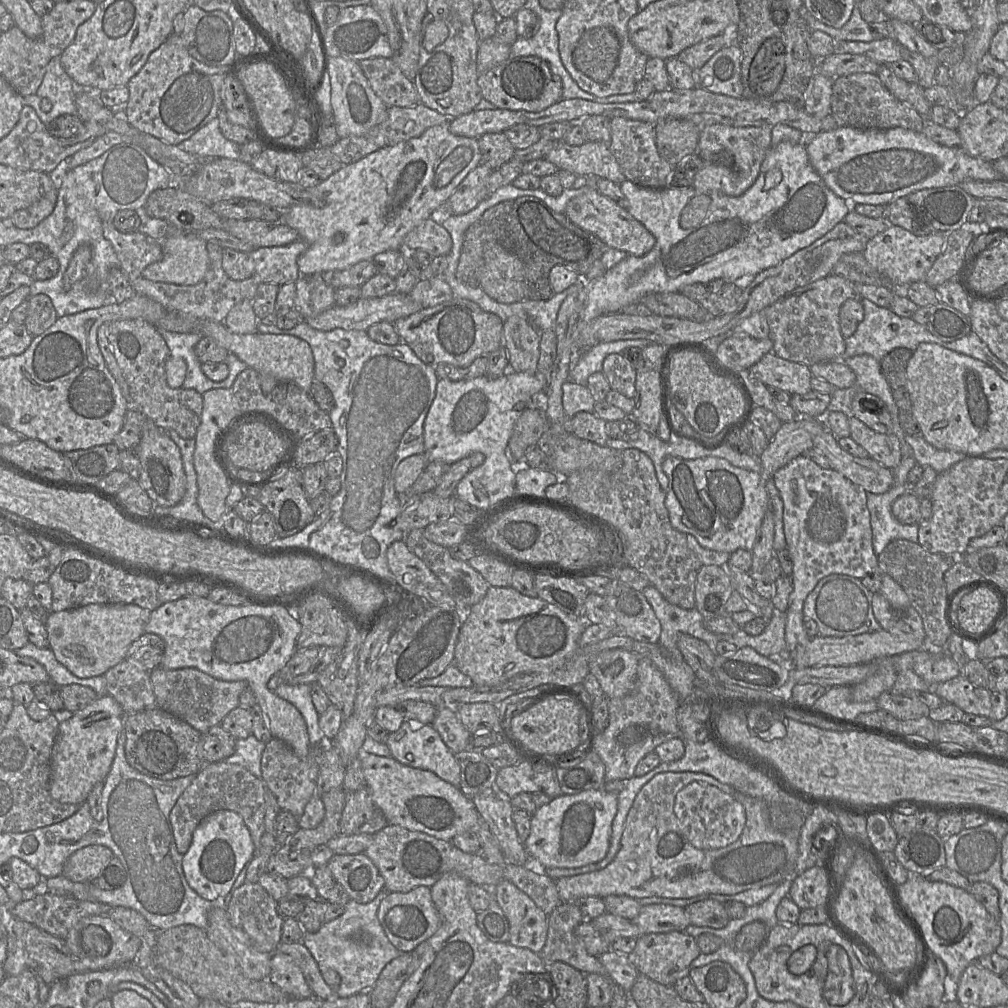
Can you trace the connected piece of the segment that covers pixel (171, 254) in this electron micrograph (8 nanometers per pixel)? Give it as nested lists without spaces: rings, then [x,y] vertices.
[[[192,233],[185,235],[167,235],[162,240],[163,257],[160,261],[148,265],[142,272],[144,278],[154,282],[177,285],[196,285],[206,275],[210,259],[207,242]]]

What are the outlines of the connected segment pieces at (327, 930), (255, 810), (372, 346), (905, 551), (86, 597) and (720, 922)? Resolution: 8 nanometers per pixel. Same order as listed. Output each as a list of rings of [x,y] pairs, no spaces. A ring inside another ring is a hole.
[[[384,889],[371,902],[365,904],[351,899],[339,917],[323,923],[317,932],[305,933],[303,936],[302,943],[311,953],[320,971],[334,970],[340,975],[341,983],[334,990],[337,998],[369,991],[384,967],[403,954],[390,943],[377,918],[379,905],[389,893]]]
[[[226,761],[205,763],[170,812],[170,824],[177,850],[184,855],[190,848],[193,832],[210,814],[218,810],[236,812],[243,818],[258,851],[265,833],[265,783],[244,767]]]
[[[301,320],[292,329],[280,329],[275,325],[264,325],[258,321],[257,331],[263,334],[295,336],[306,341],[310,345],[311,350],[313,352],[314,363],[315,363],[314,364],[315,380],[318,380],[323,384],[325,384],[330,389],[335,400],[334,408],[329,412],[329,416],[332,421],[333,430],[338,438],[337,452],[340,454],[343,460],[342,472],[341,475],[339,476],[341,480],[341,489],[335,496],[333,496],[329,508],[321,515],[316,516],[313,522],[307,525],[300,532],[286,538],[276,538],[267,546],[268,547],[290,546],[290,545],[307,546],[318,552],[327,554],[336,560],[364,567],[383,577],[394,578],[393,574],[391,573],[388,567],[386,552],[388,547],[393,542],[399,540],[404,541],[407,535],[402,530],[398,529],[397,523],[395,523],[396,517],[399,515],[399,513],[402,510],[402,496],[400,496],[396,492],[394,487],[395,472],[400,462],[405,458],[412,455],[425,454],[424,422],[429,412],[429,409],[435,399],[437,384],[439,380],[436,374],[435,367],[425,364],[422,360],[420,360],[417,357],[417,355],[414,353],[414,351],[406,343],[402,341],[397,345],[386,345],[378,343],[369,337],[367,331],[344,330],[341,328],[337,328],[331,331],[321,331],[309,326],[305,322],[305,320]],[[341,340],[347,340],[349,342],[349,345],[346,349],[343,349],[340,346]],[[338,357],[342,358],[345,361],[344,366],[340,367],[337,364],[336,358]]]
[[[894,539],[886,545],[877,558],[880,571],[891,576],[903,588],[910,599],[911,605],[921,616],[926,636],[925,648],[944,650],[951,635],[946,621],[946,606],[949,593],[946,590],[944,575],[954,560],[959,557],[931,553],[919,543],[906,539]]]
[[[73,549],[64,550],[59,565],[50,576],[53,612],[70,610],[88,604],[134,604],[154,611],[160,606],[157,590],[160,582],[144,576],[125,573],[121,569],[89,558]]]
[[[714,899],[698,901],[684,909],[689,917],[690,925],[721,929],[730,920],[724,903]]]

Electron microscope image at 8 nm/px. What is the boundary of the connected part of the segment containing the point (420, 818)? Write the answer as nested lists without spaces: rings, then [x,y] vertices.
[[[362,753],[360,759],[366,787],[389,824],[424,832],[443,841],[451,841],[466,831],[477,832],[481,817],[473,799],[467,798],[459,788],[433,772],[405,766],[391,756]]]

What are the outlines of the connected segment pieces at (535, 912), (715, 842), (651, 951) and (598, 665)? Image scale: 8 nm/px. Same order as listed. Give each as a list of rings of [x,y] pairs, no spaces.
[[[509,881],[494,888],[494,898],[509,924],[509,943],[537,954],[547,938],[548,916],[523,891]]]
[[[692,782],[677,793],[674,813],[687,840],[699,850],[714,850],[734,843],[746,824],[745,810],[740,802],[718,788],[700,782]]]
[[[683,931],[641,934],[634,950],[627,955],[629,962],[639,974],[663,985],[673,986],[676,980],[691,967],[692,961],[701,953],[696,938]]]
[[[621,649],[599,653],[589,663],[589,672],[598,680],[609,699],[623,697],[636,687],[639,656]]]

